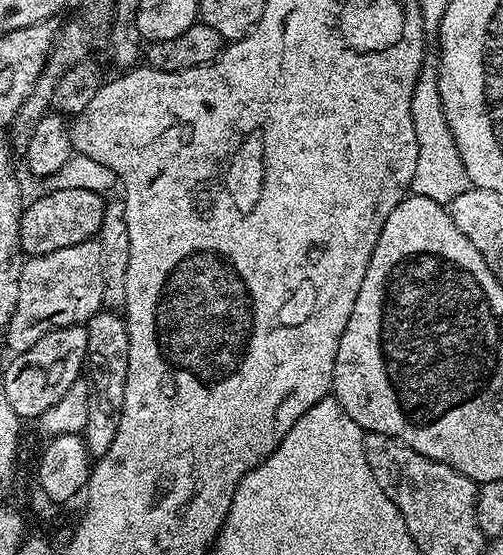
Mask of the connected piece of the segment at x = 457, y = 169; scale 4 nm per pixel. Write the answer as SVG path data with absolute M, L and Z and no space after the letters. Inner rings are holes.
M426 53L419 80L415 84L415 92L411 96L411 120L415 124L415 140L419 140L419 161L415 164L415 176L409 185L410 191L419 196L427 196L427 200L435 200L440 204L448 204L455 196L463 196L463 192L471 189L467 176L467 168L463 168L463 156L459 156L459 144L455 144L455 136L451 132L451 124L447 124L447 112L443 112L443 100L439 96L439 68L441 59L436 53Z

